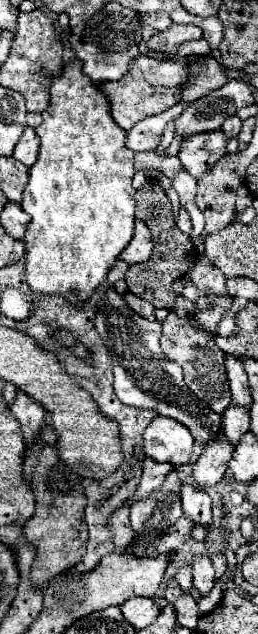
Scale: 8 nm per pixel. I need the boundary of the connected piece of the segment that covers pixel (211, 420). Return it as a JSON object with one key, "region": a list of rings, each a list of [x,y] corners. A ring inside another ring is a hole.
{"region":[[[108,288],[96,308],[94,326],[112,358],[114,392],[120,402],[136,408],[156,410],[160,416],[182,422],[190,428],[192,436],[202,446],[206,446],[208,440],[216,432],[220,432],[222,418],[212,412],[204,402],[200,402],[192,392],[188,392],[188,386],[182,378],[182,368],[164,356],[158,342],[162,334],[160,322],[150,322],[138,316],[136,312],[132,312],[132,308],[128,308],[124,298],[114,288]]]}

